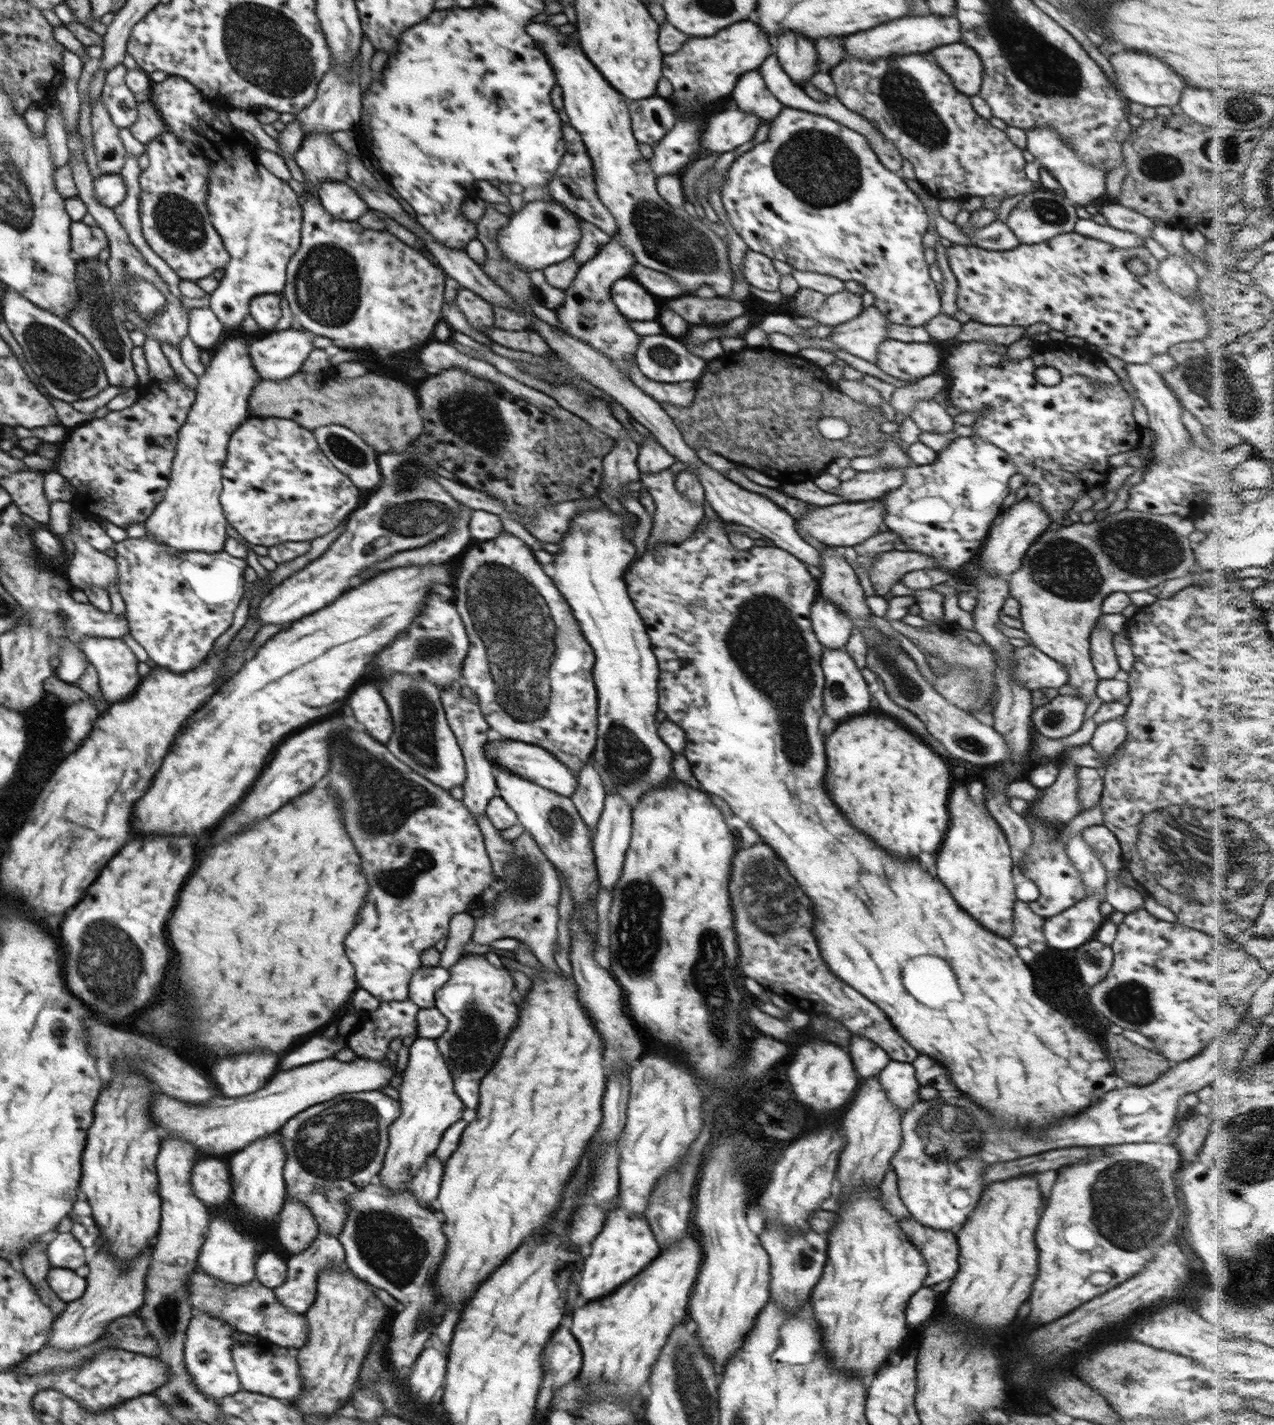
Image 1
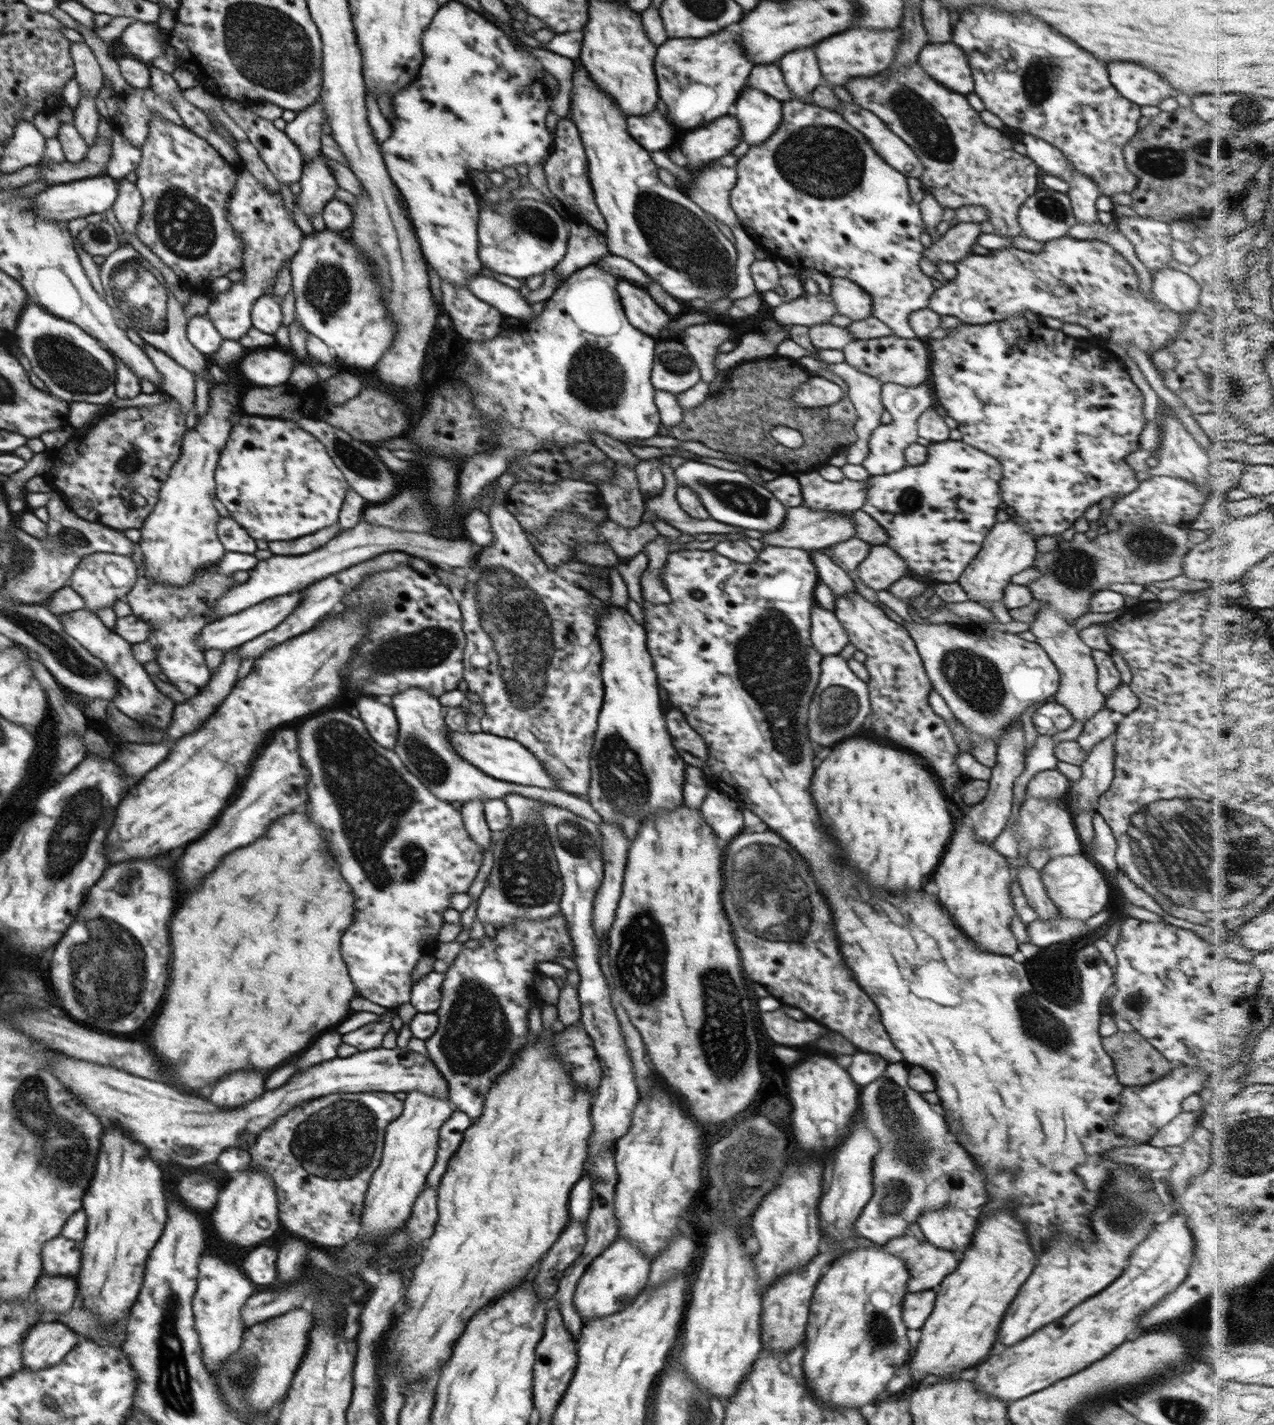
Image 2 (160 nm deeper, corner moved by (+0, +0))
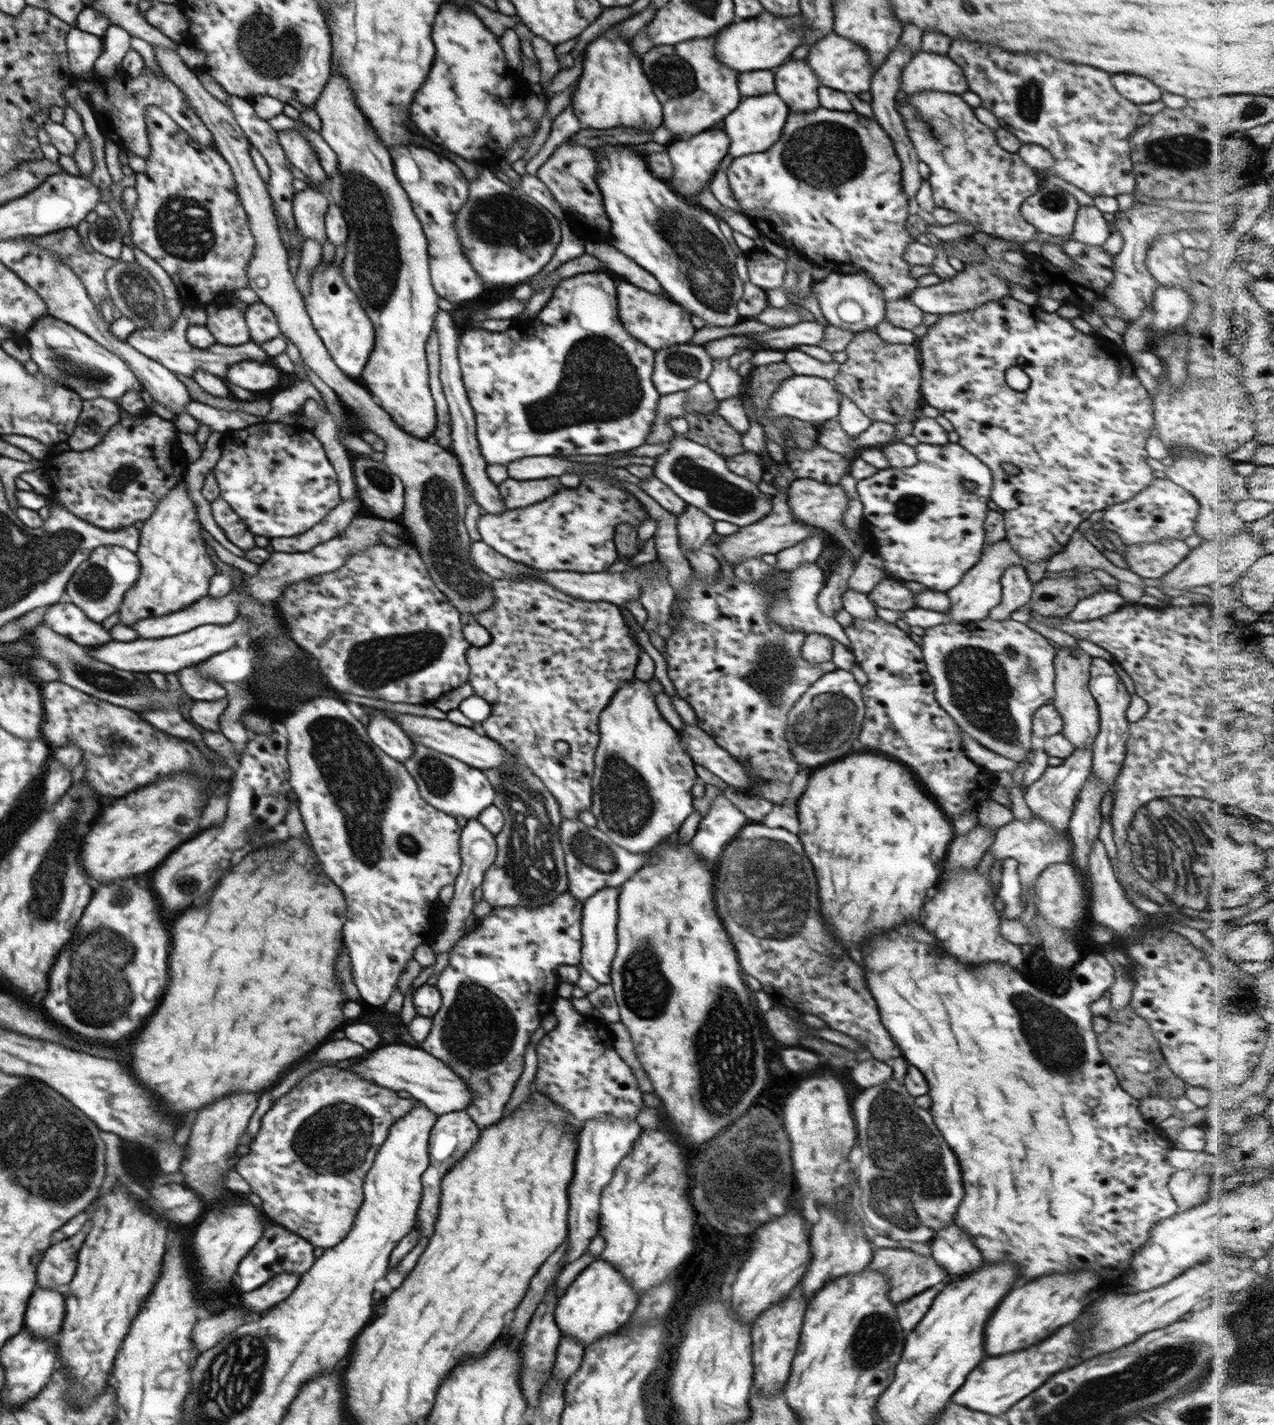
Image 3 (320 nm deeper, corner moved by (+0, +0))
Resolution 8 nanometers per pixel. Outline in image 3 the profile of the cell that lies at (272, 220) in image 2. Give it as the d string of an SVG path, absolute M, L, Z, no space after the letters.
M214 303L205 306L207 323L205 327L212 333L216 342L228 346L244 344L250 340L245 313L232 305L218 306Z

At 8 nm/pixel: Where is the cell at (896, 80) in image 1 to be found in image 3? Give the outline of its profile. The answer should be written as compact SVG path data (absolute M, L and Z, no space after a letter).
M933 90L916 94L899 93L896 108L905 122L918 158L931 170L926 181L930 184L933 201L938 207L952 210L959 216L959 222L971 224L978 231L991 236L1014 242L1027 242L1035 238L1036 228L1021 215L1020 209L1021 204L1040 188L1036 170L1030 168L1018 153L1004 150L998 144L995 131L978 121L973 108L964 102L961 95Z

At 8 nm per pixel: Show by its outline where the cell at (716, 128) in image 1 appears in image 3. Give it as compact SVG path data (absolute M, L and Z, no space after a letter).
M710 128L686 139L672 140L667 144L667 153L673 166L669 180L674 192L684 197L689 203L703 208L697 200L697 192L708 189L714 173L719 169L722 158L727 155L730 139L722 129Z

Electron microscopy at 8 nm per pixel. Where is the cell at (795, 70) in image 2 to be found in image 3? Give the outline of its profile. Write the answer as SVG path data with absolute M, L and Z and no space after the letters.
M806 59L784 62L778 68L775 81L775 93L788 105L789 110L812 112L820 108L818 87L821 85L808 68Z

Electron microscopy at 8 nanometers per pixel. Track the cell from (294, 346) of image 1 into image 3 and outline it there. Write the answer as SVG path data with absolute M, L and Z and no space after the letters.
M244 360L233 364L229 368L224 379L232 383L234 386L248 389L252 394L260 395L262 393L269 393L270 390L279 385L280 374L280 369L273 362Z

